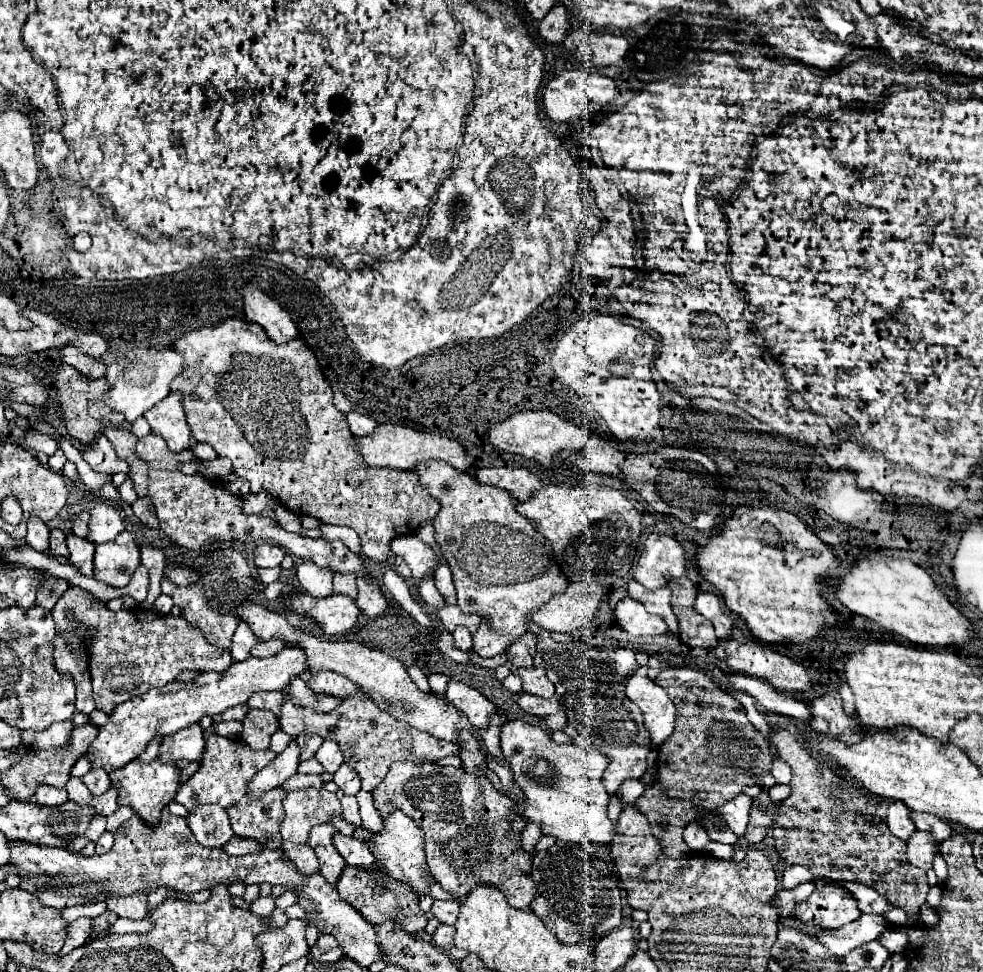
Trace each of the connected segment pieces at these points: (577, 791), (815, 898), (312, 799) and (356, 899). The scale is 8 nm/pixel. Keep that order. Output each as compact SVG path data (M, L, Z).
M504 721L500 725L500 749L504 759L510 765L512 779L524 793L524 819L530 823L540 825L544 835L554 835L557 840L570 841L570 843L584 843L596 850L596 846L610 846L614 837L614 823L608 819L608 793L602 785L602 773L608 761L594 749L586 749L582 745L558 745L552 737L542 731L540 727L532 727L524 721Z
M826 883L824 889L816 889L810 897L802 903L796 903L794 917L814 921L822 927L842 927L846 923L852 923L858 919L860 911L856 907L856 901L848 891L834 883Z
M306 789L306 791L288 793L284 799L284 811L286 811L286 815L284 815L280 833L286 841L294 841L298 845L308 845L308 837L310 837L312 827L328 823L332 817L338 817L338 819L342 817L340 799L326 789Z
M346 867L338 881L338 893L346 903L356 907L356 911L374 927L396 919L408 935L416 935L424 931L428 923L424 911L418 905L418 895L414 895L414 891L410 891L410 887L406 887L404 883L390 879L390 875L386 875L384 869L382 871L362 871L358 867Z

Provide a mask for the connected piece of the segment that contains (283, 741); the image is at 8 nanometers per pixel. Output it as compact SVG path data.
M276 731L276 733L272 735L272 745L270 745L270 749L276 751L276 753L282 753L282 751L288 747L288 743L290 743L290 735L286 735L284 731Z

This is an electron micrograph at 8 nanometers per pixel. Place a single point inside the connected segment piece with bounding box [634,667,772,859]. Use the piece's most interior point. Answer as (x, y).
(714, 753)

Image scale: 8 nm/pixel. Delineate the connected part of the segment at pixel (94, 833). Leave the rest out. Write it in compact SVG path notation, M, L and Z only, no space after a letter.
M100 814L92 817L92 821L90 821L90 825L88 825L86 833L84 833L86 839L92 841L92 843L96 843L96 839L106 831L104 827L106 827L106 817L102 817Z

